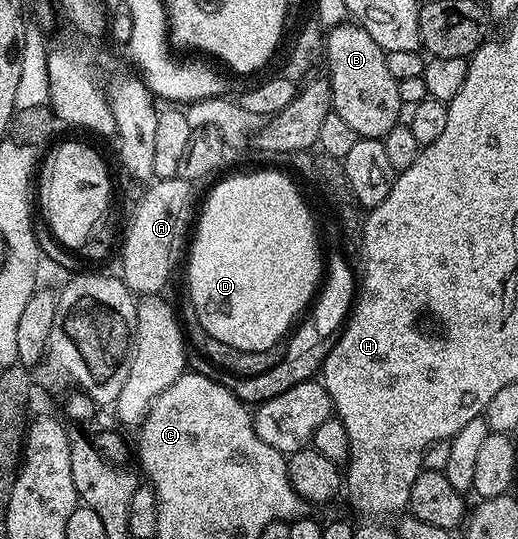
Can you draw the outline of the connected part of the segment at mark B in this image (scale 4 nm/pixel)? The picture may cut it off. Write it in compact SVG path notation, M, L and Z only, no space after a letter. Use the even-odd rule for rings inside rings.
M353 21L337 23L324 35L326 63L330 66L330 106L333 114L345 121L359 139L385 139L392 129L399 126L404 115L400 101L398 79L388 73L386 52L368 32Z

